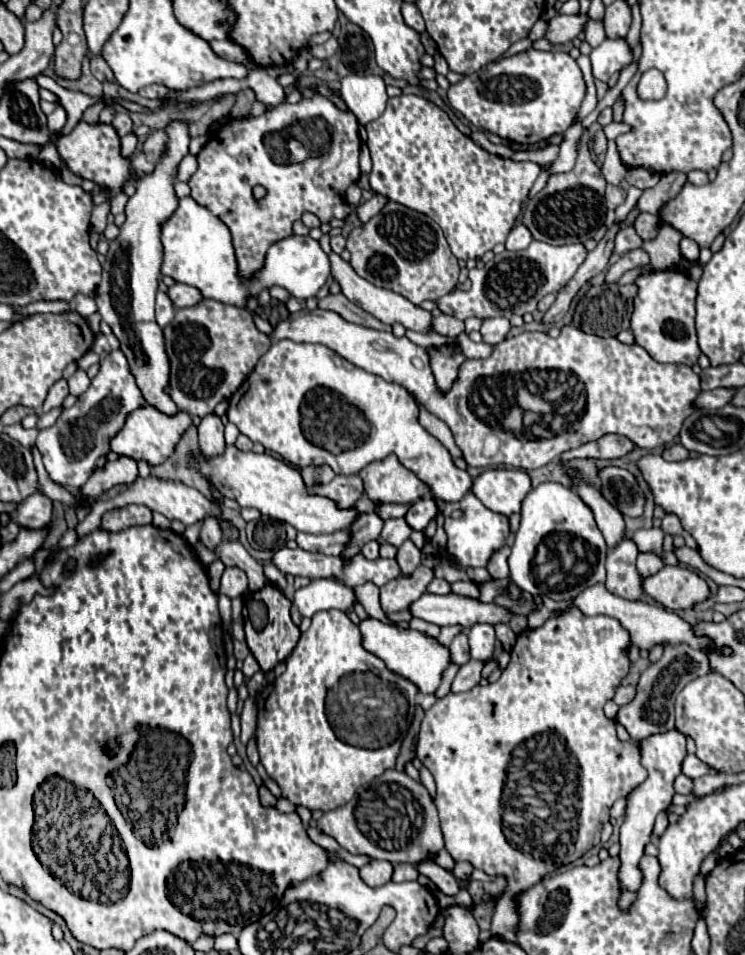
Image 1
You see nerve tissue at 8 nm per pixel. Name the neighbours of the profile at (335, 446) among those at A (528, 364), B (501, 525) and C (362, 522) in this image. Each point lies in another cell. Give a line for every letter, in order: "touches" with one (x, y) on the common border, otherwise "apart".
A: touches (353, 364)
B: touches (462, 498)
C: apart

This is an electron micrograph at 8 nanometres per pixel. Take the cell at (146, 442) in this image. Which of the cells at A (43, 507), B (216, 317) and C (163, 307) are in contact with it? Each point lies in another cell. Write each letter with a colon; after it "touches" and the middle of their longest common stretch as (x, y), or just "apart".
A: apart
B: touches (184, 411)
C: apart

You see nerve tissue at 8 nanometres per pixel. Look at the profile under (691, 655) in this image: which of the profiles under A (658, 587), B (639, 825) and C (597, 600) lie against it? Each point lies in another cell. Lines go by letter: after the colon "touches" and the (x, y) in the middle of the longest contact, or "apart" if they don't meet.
A: apart
B: touches (656, 732)
C: touches (687, 644)

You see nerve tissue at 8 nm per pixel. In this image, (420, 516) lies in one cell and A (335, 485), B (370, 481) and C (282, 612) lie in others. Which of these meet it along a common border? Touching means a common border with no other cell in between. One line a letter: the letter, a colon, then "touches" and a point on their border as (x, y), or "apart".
A: apart
B: touches (421, 497)
C: apart

